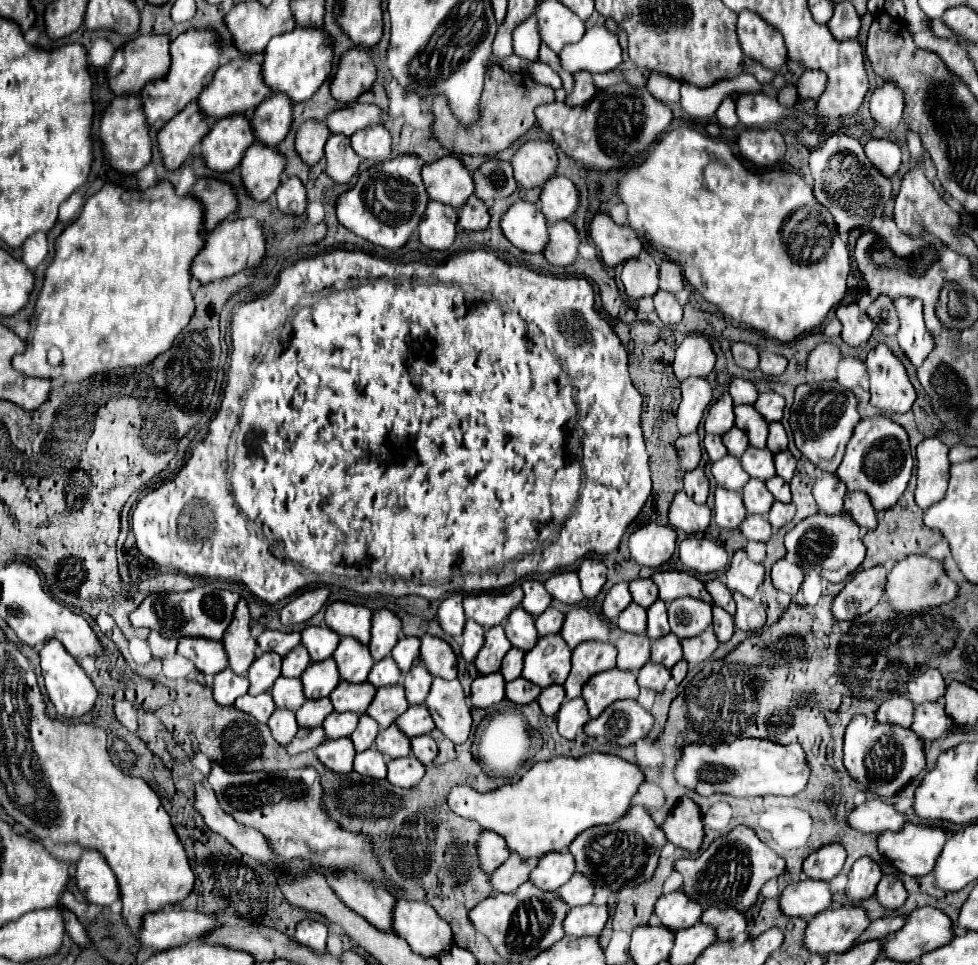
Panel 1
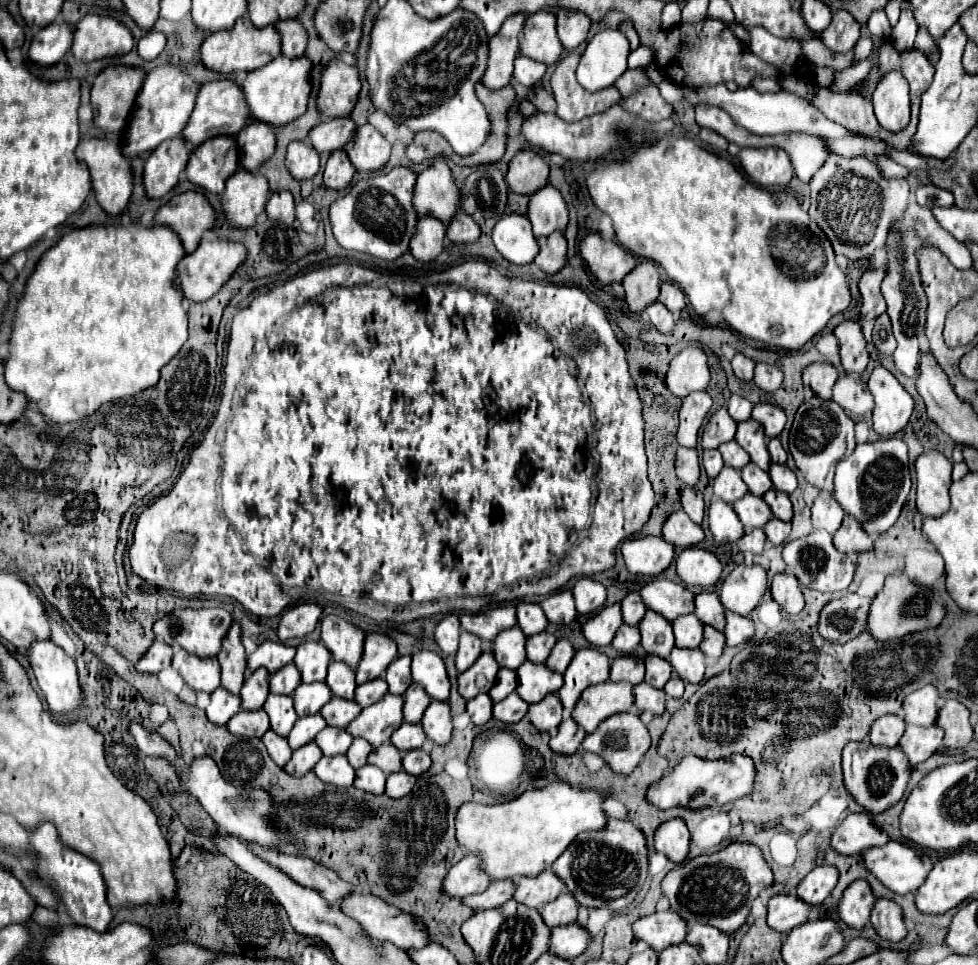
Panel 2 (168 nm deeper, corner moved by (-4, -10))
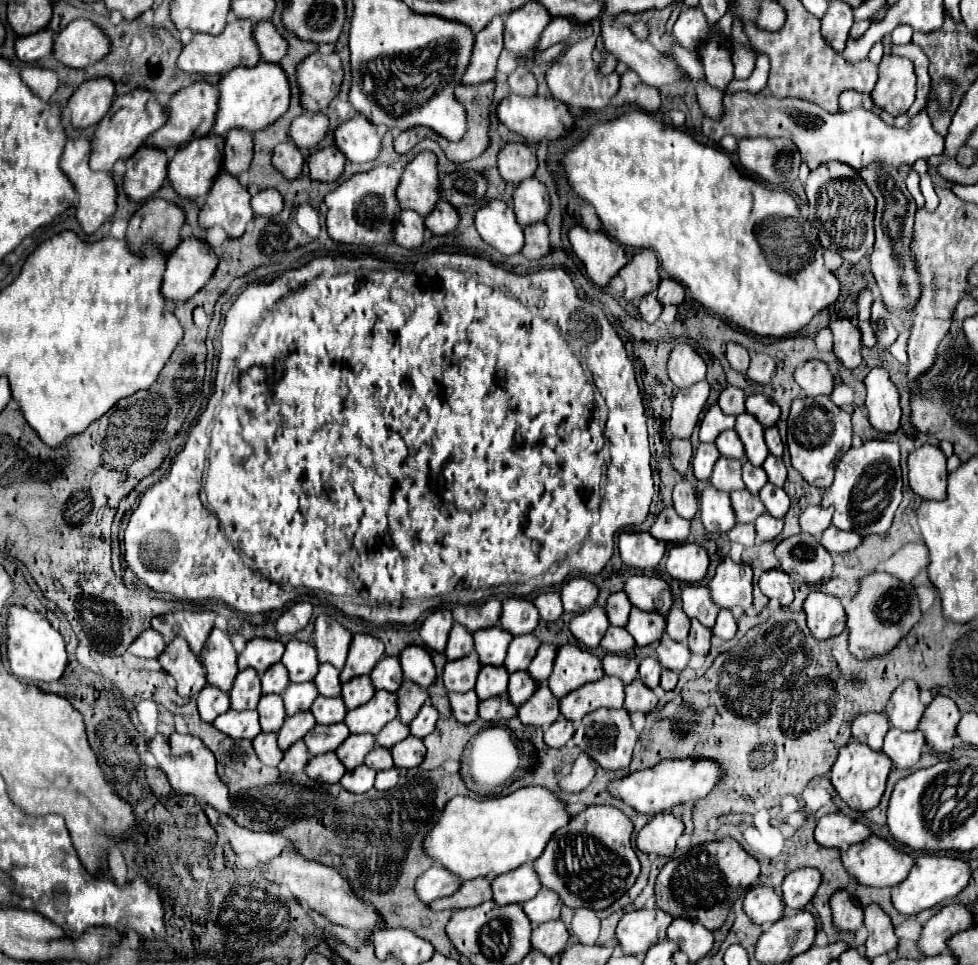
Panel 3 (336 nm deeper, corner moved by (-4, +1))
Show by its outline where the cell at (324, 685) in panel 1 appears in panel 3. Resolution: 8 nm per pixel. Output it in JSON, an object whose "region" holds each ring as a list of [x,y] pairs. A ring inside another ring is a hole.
{"region":[[[313,681],[309,683],[291,683],[285,691],[283,691],[283,701],[285,701],[285,709],[287,715],[295,715],[299,711],[307,711],[313,701],[317,699],[317,687],[313,685]]]}

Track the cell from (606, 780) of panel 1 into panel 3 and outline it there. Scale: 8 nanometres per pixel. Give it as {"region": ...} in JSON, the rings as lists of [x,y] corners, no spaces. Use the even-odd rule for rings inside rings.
{"region":[[[523,787],[495,799],[453,797],[425,839],[427,855],[461,879],[497,877],[541,857],[559,827],[571,821],[567,805],[545,787]]]}

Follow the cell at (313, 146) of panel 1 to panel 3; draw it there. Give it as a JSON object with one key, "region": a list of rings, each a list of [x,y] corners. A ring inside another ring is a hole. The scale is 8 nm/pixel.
{"region":[[[285,141],[273,149],[273,165],[277,165],[287,179],[295,179],[305,167],[305,157],[293,141]]]}

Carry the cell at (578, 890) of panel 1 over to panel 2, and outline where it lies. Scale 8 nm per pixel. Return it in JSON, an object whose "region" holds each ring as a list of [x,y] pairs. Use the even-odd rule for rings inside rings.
{"region":[[[561,892],[561,896],[557,896],[557,900],[545,904],[539,912],[541,912],[541,918],[545,920],[545,924],[549,928],[565,926],[565,924],[575,922],[577,902],[573,900],[573,896],[569,892]]]}

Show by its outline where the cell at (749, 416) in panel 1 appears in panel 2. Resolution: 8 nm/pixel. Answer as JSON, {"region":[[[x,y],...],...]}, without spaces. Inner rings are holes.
{"region":[[[745,420],[737,424],[737,434],[735,434],[737,444],[751,456],[751,462],[757,464],[761,470],[767,470],[771,464],[769,452],[767,452],[767,436],[757,424],[757,420]]]}

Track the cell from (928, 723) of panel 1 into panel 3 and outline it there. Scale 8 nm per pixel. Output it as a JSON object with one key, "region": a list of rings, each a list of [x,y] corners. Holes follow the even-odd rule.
{"region":[[[889,729],[883,751],[891,757],[893,767],[907,769],[919,761],[923,753],[923,745],[925,745],[925,733],[919,729],[909,733],[901,729]]]}

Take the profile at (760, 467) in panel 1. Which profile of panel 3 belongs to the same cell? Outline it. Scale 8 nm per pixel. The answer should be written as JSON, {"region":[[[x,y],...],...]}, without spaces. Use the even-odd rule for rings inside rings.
{"region":[[[745,461],[745,463],[743,463],[743,481],[745,481],[745,487],[747,487],[751,493],[759,493],[761,487],[767,483],[765,469],[763,469],[763,467],[755,467],[755,465],[751,465],[749,461]]]}

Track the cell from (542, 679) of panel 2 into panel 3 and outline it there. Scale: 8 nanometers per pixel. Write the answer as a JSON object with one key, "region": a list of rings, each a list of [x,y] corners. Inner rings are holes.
{"region":[[[517,671],[517,673],[511,673],[511,679],[509,679],[509,699],[519,707],[523,705],[537,689],[537,681],[527,673],[527,671]]]}

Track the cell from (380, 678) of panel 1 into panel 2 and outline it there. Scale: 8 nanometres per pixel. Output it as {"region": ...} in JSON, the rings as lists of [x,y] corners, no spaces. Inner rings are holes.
{"region":[[[375,678],[375,680],[369,680],[361,686],[357,686],[357,692],[355,692],[355,702],[361,706],[361,708],[367,708],[375,702],[379,702],[383,696],[387,694],[387,684],[383,678]]]}

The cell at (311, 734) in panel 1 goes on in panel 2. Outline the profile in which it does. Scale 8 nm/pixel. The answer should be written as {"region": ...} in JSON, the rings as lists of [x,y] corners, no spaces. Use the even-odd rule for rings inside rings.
{"region":[[[309,742],[305,746],[301,746],[301,750],[295,750],[291,760],[285,766],[285,772],[289,772],[291,776],[305,776],[307,772],[313,770],[313,766],[317,764],[317,760],[321,758],[321,750],[317,748],[315,742]]]}

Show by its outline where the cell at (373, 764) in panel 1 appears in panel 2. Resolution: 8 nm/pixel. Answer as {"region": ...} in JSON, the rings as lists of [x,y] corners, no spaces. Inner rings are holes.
{"region":[[[365,764],[357,770],[355,774],[355,782],[353,786],[357,790],[363,790],[363,792],[369,792],[369,794],[383,794],[385,792],[385,774],[377,768],[377,766],[371,766],[371,764]]]}

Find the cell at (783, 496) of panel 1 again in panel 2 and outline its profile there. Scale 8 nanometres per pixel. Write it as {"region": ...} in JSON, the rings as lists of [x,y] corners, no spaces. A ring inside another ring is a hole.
{"region":[[[769,490],[769,492],[765,492],[763,498],[765,498],[765,502],[767,502],[767,506],[771,508],[771,512],[773,512],[775,518],[785,520],[785,522],[791,520],[791,516],[793,516],[793,512],[791,512],[791,502],[789,502],[789,496],[787,496],[785,492]]]}

